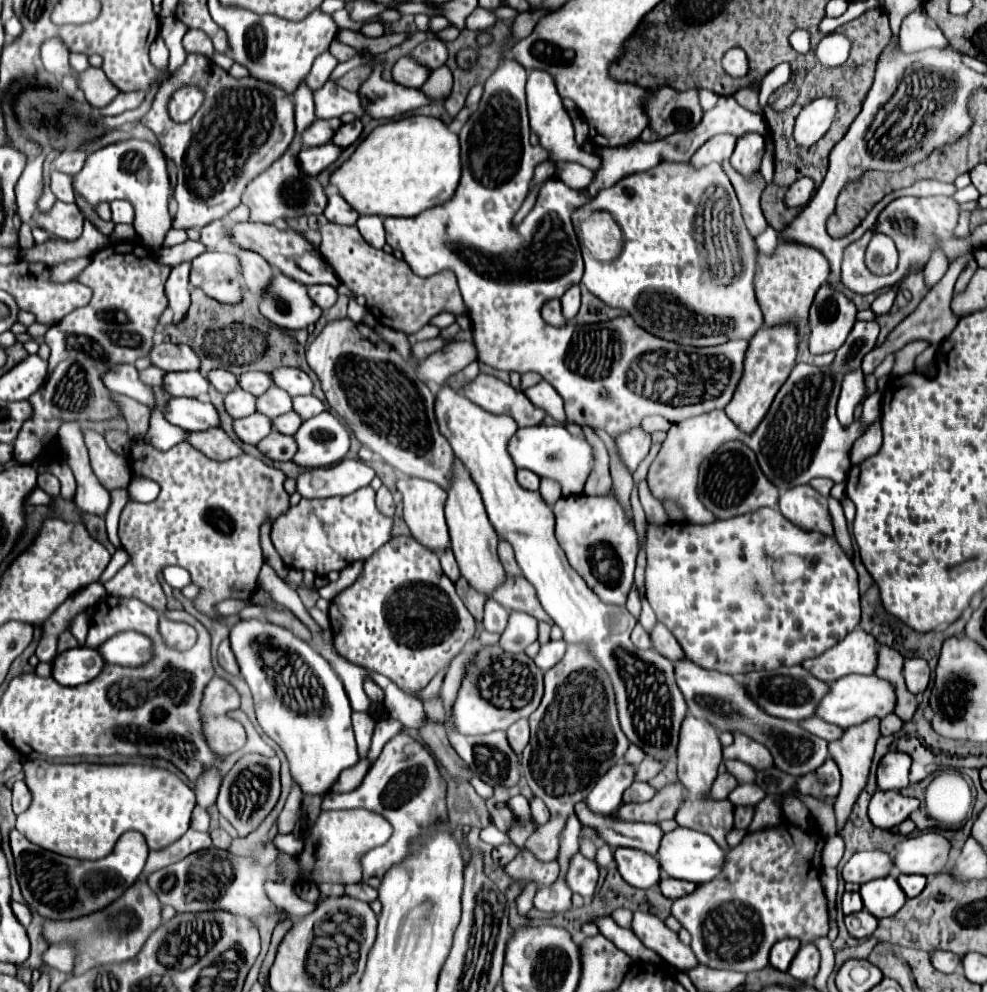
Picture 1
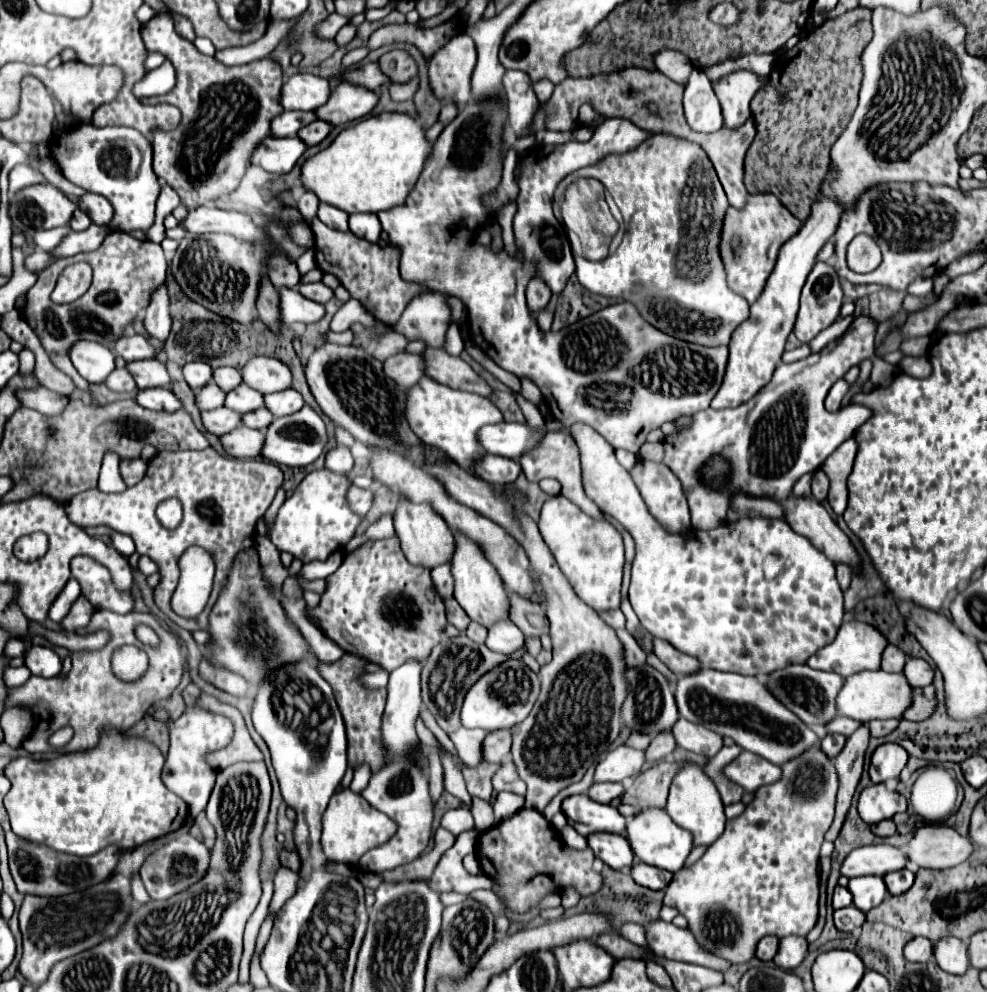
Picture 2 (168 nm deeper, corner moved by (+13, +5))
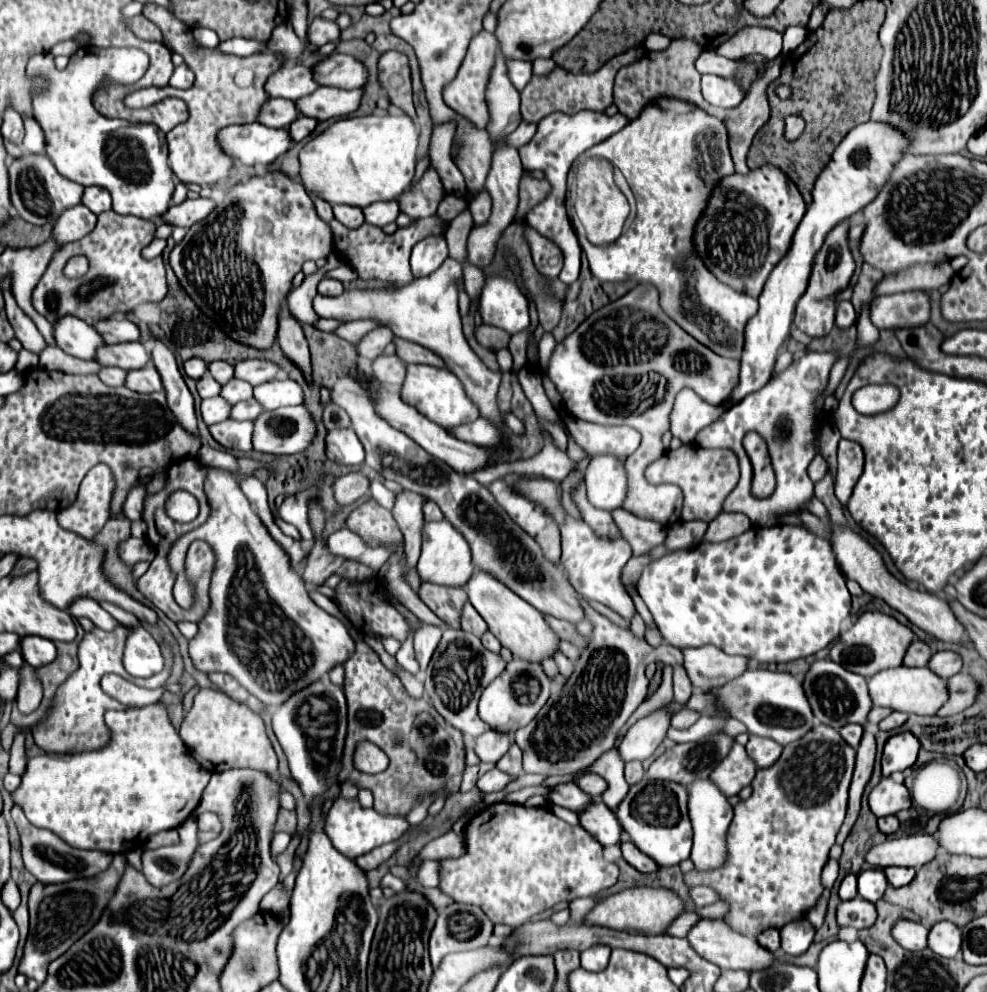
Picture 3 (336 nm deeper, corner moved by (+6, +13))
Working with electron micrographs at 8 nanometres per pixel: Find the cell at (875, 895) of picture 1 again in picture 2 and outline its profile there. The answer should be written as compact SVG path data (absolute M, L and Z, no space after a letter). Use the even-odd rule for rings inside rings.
M878 876L852 878L848 884L848 890L854 896L854 906L860 908L862 912L868 912L874 906L878 906L884 900L884 896L888 894L884 880Z

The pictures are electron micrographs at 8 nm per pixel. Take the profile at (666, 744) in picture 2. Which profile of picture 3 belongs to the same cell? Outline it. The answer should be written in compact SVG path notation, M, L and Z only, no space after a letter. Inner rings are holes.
M681 710L681 712L677 712L677 714L671 718L671 726L677 728L677 730L685 730L685 728L689 728L691 724L695 724L697 718L699 718L699 712Z

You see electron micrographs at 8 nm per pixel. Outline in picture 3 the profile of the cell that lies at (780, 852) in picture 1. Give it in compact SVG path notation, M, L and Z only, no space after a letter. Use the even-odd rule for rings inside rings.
M817 724L801 740L787 744L781 758L765 768L757 770L751 788L753 794L735 806L733 822L727 830L727 860L715 870L691 870L685 874L689 888L709 886L717 892L719 900L729 904L729 912L723 922L735 932L757 938L761 930L783 928L793 920L803 920L821 898L821 870L829 858L829 850L835 844L835 836L843 824L847 808L847 790L855 766L855 748L851 748L835 728Z

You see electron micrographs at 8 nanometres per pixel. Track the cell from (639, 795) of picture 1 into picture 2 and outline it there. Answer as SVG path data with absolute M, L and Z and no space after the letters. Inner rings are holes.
M598 782L598 784L592 784L590 790L588 790L588 796L600 804L610 804L614 802L620 794L624 792L624 786L622 784L614 784L614 782Z

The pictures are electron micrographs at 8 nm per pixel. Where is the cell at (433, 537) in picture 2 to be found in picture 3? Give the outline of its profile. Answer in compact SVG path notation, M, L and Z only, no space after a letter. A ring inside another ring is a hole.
M439 520L439 522L425 522L423 524L423 546L421 556L417 562L419 576L423 582L435 582L445 586L465 586L465 582L475 572L475 566L471 562L471 550L463 534L459 534L451 522Z

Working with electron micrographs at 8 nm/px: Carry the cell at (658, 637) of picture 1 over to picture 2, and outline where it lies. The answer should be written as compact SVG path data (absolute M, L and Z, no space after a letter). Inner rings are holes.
M654 638L654 654L678 676L692 676L702 668L702 664L694 656L678 652L674 646L660 638Z

